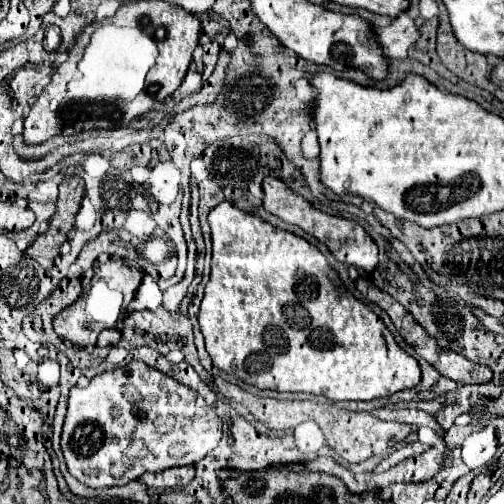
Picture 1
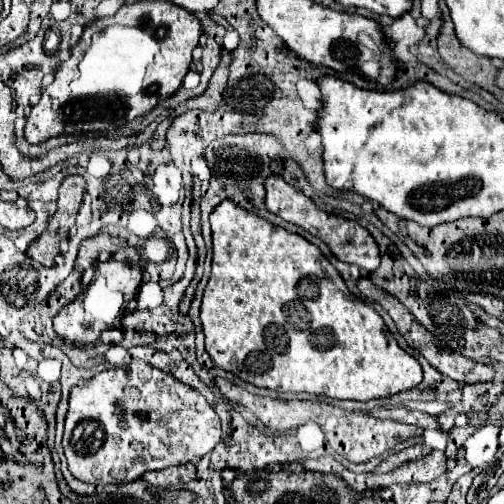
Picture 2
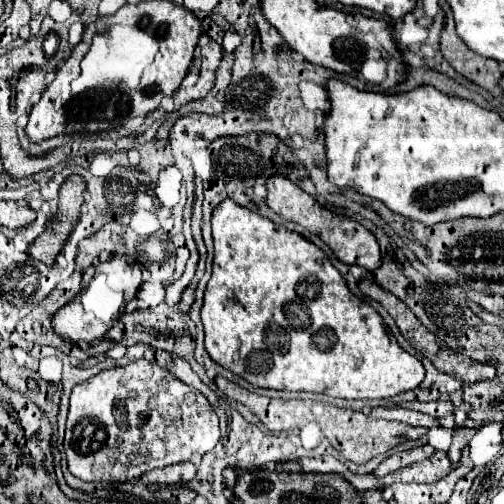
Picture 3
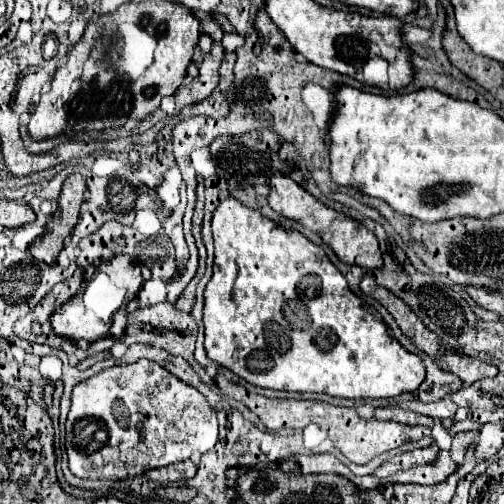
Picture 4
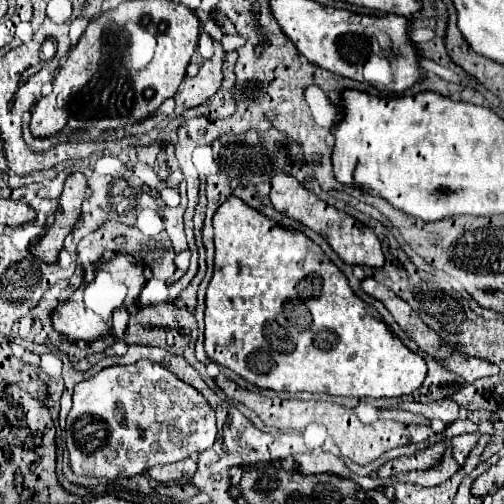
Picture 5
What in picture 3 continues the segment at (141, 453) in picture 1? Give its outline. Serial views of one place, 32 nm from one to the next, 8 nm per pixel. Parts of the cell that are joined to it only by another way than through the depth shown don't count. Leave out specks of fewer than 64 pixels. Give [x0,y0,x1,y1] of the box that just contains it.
[64,360,218,482]

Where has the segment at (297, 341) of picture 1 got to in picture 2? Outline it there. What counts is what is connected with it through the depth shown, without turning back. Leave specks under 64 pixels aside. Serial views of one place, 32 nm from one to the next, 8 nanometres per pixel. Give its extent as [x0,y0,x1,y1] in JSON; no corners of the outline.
[200,200,422,400]

